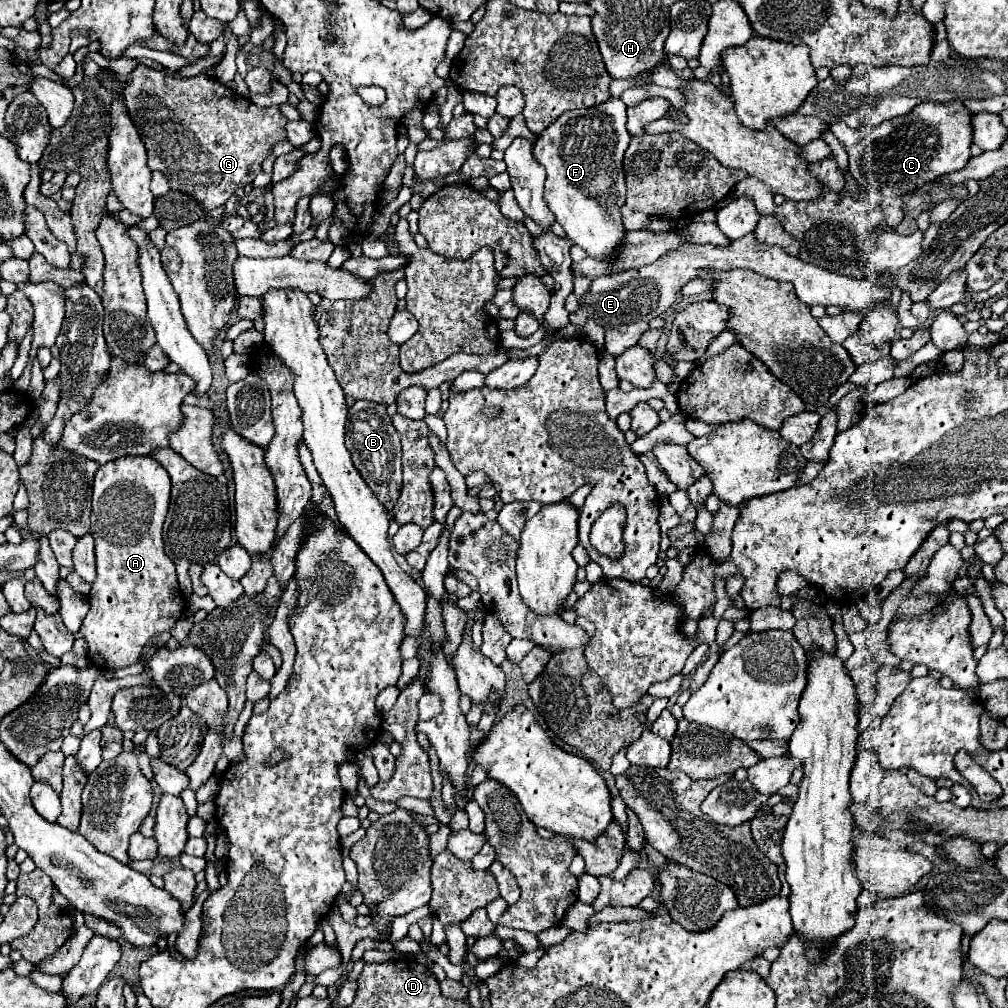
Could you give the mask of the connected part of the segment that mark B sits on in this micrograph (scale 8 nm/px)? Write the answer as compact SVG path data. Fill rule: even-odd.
M358 400L346 418L346 448L352 452L352 462L370 490L376 494L380 504L390 512L400 496L402 486L402 464L400 464L400 438L392 430L390 416L384 404Z

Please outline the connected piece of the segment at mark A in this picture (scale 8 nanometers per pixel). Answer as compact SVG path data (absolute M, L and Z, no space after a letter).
M116 458L98 468L92 496L92 538L96 552L96 580L88 602L90 612L82 622L82 636L88 642L88 660L100 670L126 668L138 660L146 640L154 634L170 632L186 612L186 602L178 602L180 590L174 562L164 552L162 524L170 504L170 476L154 458Z

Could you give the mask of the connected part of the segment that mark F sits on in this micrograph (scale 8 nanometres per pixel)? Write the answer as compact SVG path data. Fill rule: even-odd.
M608 100L588 110L570 110L554 120L534 142L534 158L546 168L544 202L556 216L556 222L564 228L566 238L586 250L592 258L612 256L620 246L626 230L622 226L620 208L624 206L626 184L622 170L622 156L628 148L630 134L626 130L626 104L622 100Z

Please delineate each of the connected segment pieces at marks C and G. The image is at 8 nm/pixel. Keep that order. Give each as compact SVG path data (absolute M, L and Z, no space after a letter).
M924 102L906 116L892 118L876 128L852 130L838 122L830 130L848 152L852 178L860 186L876 188L890 198L900 198L944 174L958 172L970 160L972 114L958 102Z
M136 66L130 82L124 88L124 100L128 116L140 132L140 138L148 152L148 166L160 170L172 190L186 192L196 198L206 210L222 206L240 184L250 184L262 170L262 162L272 154L274 146L286 140L286 118L280 114L278 106L258 108L248 98L240 96L236 90L228 88L214 76L196 76L190 80L172 78L158 70Z

